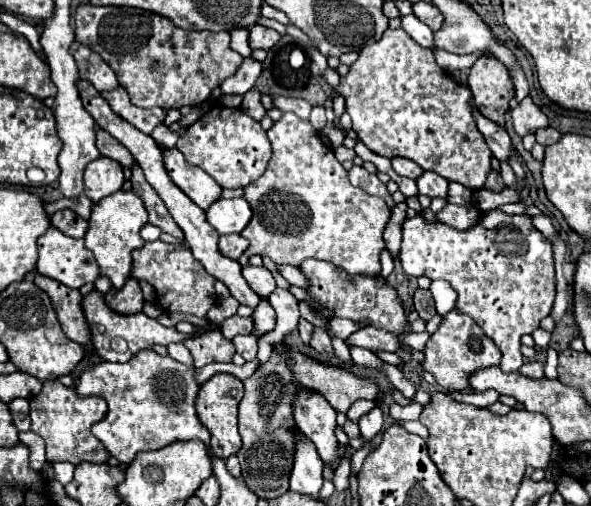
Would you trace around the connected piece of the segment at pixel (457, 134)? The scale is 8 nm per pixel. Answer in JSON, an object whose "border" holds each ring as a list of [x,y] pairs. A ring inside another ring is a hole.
{"border":[[[387,30],[379,42],[363,46],[335,92],[345,98],[353,130],[371,152],[409,158],[469,190],[485,186],[493,154],[473,120],[471,90],[439,68],[433,52],[411,40],[405,30]]]}

